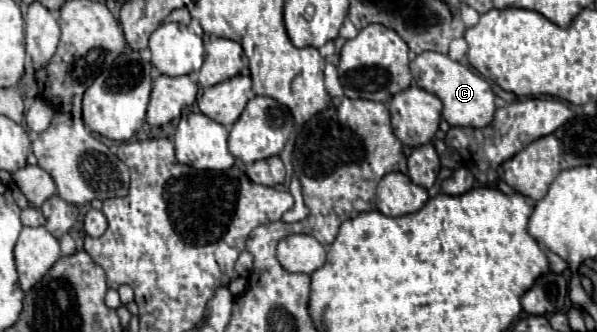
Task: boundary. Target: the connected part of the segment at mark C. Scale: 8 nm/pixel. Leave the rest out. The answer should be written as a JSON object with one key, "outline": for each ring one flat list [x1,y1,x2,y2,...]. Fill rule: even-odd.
{"outline":[[425,51,421,55,417,55,411,61,411,75,415,79,415,83,437,95,443,101,443,119,449,125,459,125,459,127,487,127,493,121,495,115,495,93,491,89,491,85,477,75,475,71,471,71,469,67,451,61,447,55,437,53,437,51]]}

